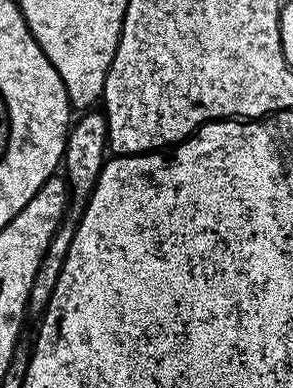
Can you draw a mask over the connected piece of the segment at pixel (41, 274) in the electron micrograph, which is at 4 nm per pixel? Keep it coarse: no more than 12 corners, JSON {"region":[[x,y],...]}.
{"region":[[86,111],[66,135],[70,203],[52,235],[29,312],[46,312],[56,279],[108,160],[106,114]]}

